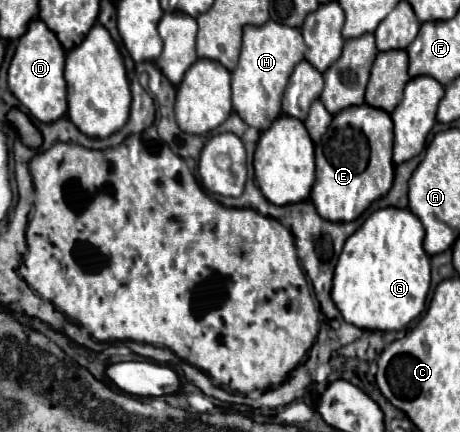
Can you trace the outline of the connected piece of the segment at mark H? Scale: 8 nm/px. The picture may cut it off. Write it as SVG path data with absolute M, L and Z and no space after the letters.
M273 20L263 26L247 26L243 28L243 48L239 56L239 64L231 74L233 88L233 110L241 116L241 120L259 132L267 130L273 120L281 114L281 98L287 86L287 80L293 68L303 60L307 46L303 42L301 30L285 24L277 24Z

